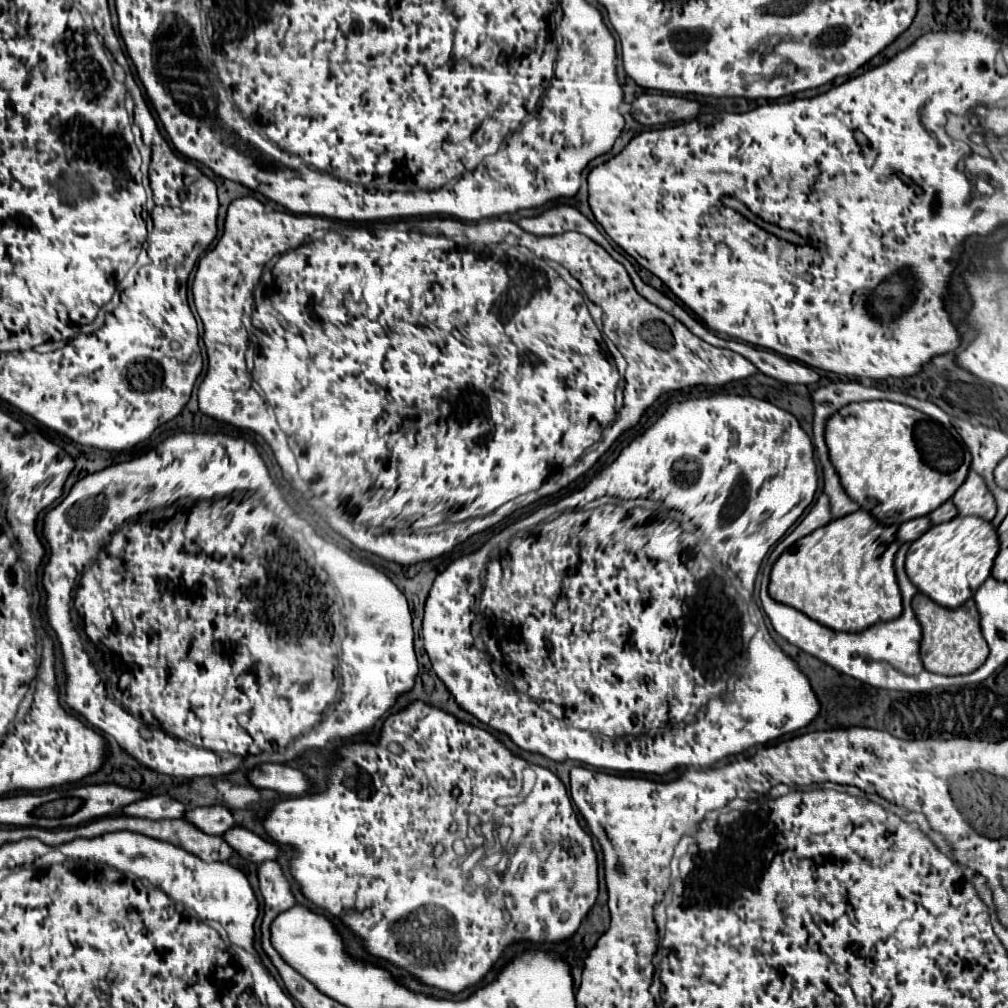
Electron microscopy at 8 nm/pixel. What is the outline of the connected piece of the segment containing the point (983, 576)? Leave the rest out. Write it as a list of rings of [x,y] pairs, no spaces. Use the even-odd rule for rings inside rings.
[[[955,516],[945,524],[931,526],[917,538],[905,558],[905,572],[909,580],[945,608],[957,608],[973,596],[973,592],[991,576],[993,560],[999,552],[999,538],[991,522],[979,516]]]

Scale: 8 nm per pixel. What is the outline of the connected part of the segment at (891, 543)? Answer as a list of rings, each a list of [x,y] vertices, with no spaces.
[[[857,510],[843,518],[831,520],[829,524],[807,534],[803,540],[797,540],[787,552],[783,552],[775,560],[771,568],[769,596],[781,604],[793,606],[795,610],[803,612],[811,620],[831,630],[861,632],[877,622],[887,622],[897,618],[903,608],[901,608],[901,592],[899,586],[895,584],[895,568],[893,568],[893,558],[899,548],[895,532],[897,526],[883,526],[865,510]]]

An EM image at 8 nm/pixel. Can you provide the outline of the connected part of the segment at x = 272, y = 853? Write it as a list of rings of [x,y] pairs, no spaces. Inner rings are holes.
[[[237,826],[231,828],[229,832],[225,832],[223,840],[233,848],[235,854],[239,854],[245,860],[251,860],[255,864],[261,864],[265,860],[275,860],[277,858],[277,846],[273,842],[267,842],[263,838],[259,838],[257,834]]]

